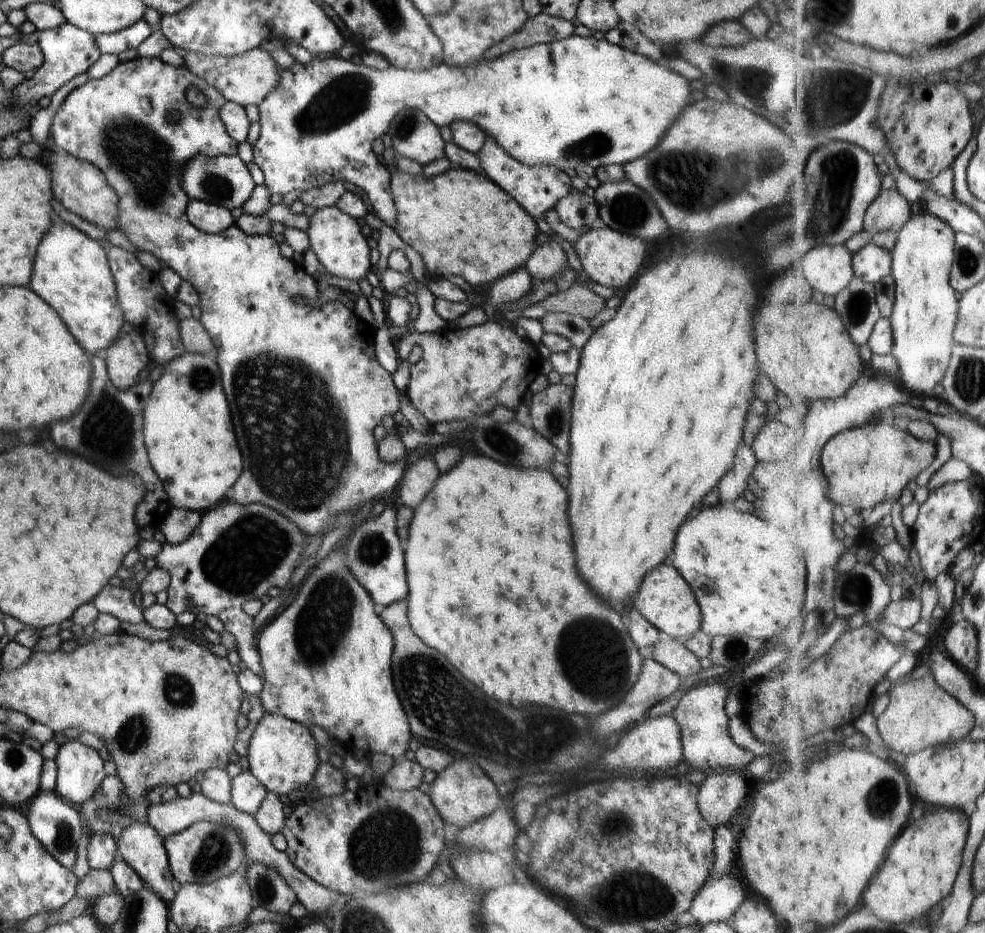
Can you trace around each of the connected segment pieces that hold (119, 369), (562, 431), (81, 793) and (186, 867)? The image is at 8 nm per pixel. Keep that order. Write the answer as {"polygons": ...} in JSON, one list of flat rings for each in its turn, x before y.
{"polygons":[[[138,330,119,336,102,355,111,383,121,391,134,387,138,374,152,358,144,345,143,332]],[[550,383,544,390,533,394,529,407,533,429,549,440,560,452,570,450,570,418,573,387]],[[76,739,60,744,55,761,58,774,54,791,76,804,92,798,107,776,104,759,98,751]],[[198,821,186,830,163,839,169,865,175,880,184,883,210,884,230,873,245,872,251,861,242,850,235,830,218,821]]]}

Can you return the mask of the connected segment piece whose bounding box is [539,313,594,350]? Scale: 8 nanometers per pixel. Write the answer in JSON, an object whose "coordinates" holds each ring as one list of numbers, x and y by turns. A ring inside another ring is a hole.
{"coordinates":[[566,313,545,314,539,322,544,333,556,333,567,338,577,350,581,350,594,332,589,320]]}

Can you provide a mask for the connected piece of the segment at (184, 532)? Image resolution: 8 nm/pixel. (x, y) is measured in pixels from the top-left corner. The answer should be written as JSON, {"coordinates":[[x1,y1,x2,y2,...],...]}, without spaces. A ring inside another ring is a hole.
{"coordinates":[[172,508,158,528,165,536,164,542,171,545,184,542,200,524,201,515,188,509]]}

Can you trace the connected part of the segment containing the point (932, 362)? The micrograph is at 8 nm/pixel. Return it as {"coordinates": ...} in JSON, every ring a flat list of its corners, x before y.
{"coordinates":[[928,212,927,214,914,215,913,219,898,234,899,241,893,252,893,275,897,280,897,304,891,318,896,335,892,355,898,363,899,370,897,377,899,377,900,383,913,395,932,397,934,396,934,388,936,388,938,384,943,384,943,380,953,362,955,347,958,345,955,335,961,322,961,299,960,294,958,294,957,289,955,289,952,284,953,264,955,263,957,250,957,232,938,215]]}

